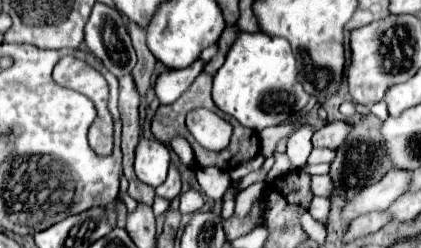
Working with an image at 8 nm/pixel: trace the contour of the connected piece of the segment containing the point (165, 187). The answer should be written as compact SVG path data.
M170 164L170 170L168 170L168 178L156 188L156 194L162 196L162 198L176 198L180 194L180 172L174 164Z

